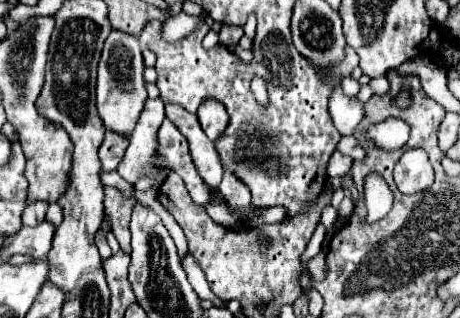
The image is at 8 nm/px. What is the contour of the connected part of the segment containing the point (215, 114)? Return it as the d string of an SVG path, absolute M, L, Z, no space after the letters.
M216 99L202 101L202 105L198 107L196 115L198 115L198 121L200 121L204 133L212 141L218 139L218 133L222 133L222 129L226 129L226 121L230 119L228 113L226 113L226 107Z

